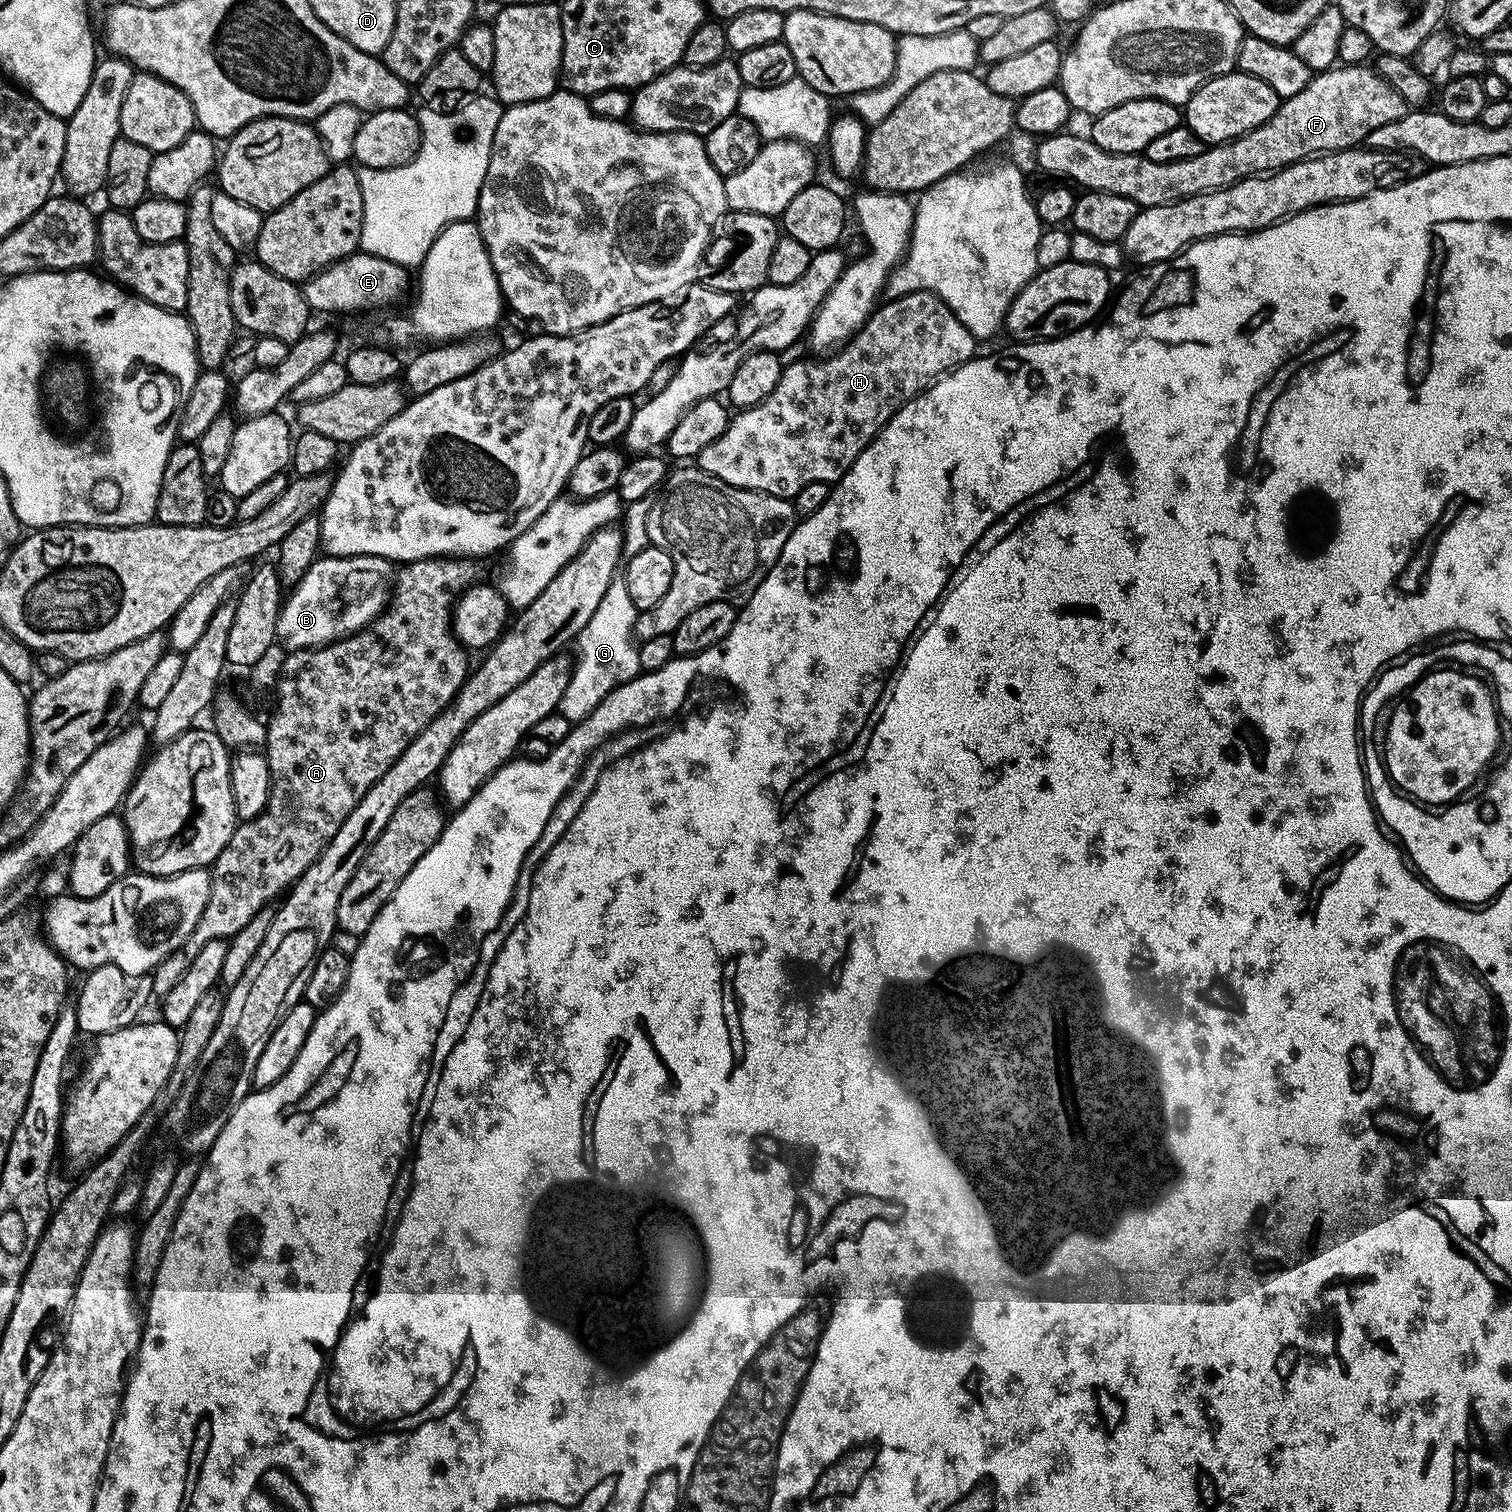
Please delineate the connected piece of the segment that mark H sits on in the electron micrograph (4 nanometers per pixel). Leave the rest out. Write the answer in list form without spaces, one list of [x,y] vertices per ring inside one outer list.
[[[915,292],[881,303],[847,344],[823,358],[801,358],[782,368],[778,386],[753,408],[741,408],[729,419],[724,433],[698,457],[699,471],[722,478],[724,484],[785,498],[795,498],[810,482],[831,485],[841,480],[862,450],[908,400],[920,395],[932,381],[977,355],[978,341],[933,294]]]

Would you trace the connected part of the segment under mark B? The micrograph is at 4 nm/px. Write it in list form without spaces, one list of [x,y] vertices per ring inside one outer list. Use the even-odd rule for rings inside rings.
[[[324,556],[318,558],[310,566],[310,570],[306,570],[306,574],[302,578],[302,582],[298,582],[295,588],[287,593],[286,599],[280,606],[280,617],[276,623],[276,638],[282,645],[285,644],[285,649],[299,650],[302,648],[312,648],[312,642],[323,642],[324,638],[328,638],[332,634],[330,626],[334,622],[332,614],[334,614],[334,594],[338,592],[338,588],[346,588],[344,594],[348,594],[348,586],[350,590],[356,588],[356,592],[352,592],[354,596],[360,594],[360,586],[362,586],[362,594],[376,594],[376,590],[380,592],[380,586],[390,586],[384,578],[384,572],[394,572],[393,561],[384,560],[380,556]]]

